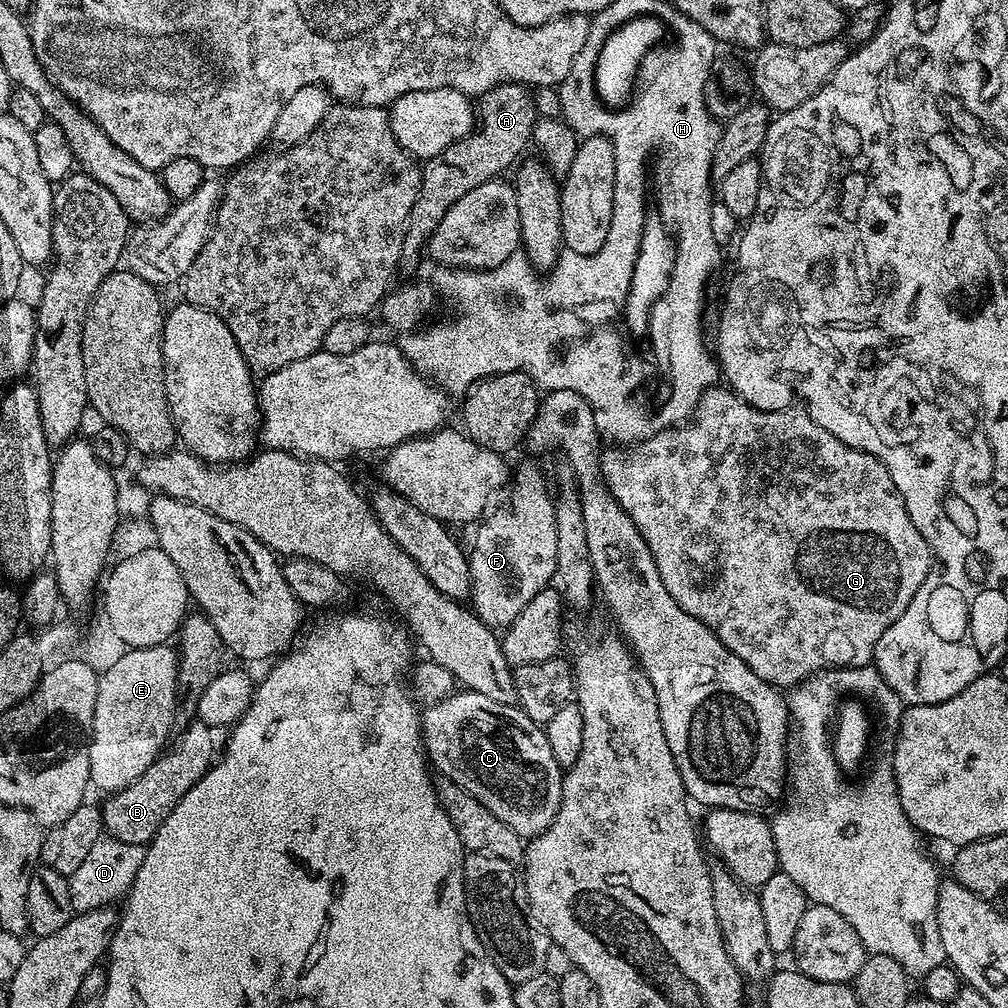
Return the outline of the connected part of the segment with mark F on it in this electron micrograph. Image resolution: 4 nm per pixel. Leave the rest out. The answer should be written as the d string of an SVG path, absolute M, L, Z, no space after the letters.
M524 464L517 472L515 469L507 496L508 501L497 512L489 511L479 521L472 552L470 548L467 553L472 587L470 608L493 630L507 628L538 590L553 583L558 558L556 501L539 466Z

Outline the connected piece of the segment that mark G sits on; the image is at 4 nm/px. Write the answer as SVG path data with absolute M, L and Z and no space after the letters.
M713 386L700 396L696 411L687 422L675 428L665 428L638 444L609 448L612 449L601 455L600 473L618 506L626 510L634 526L638 526L638 534L646 538L646 546L650 546L650 554L654 554L654 566L658 566L658 574L662 574L662 582L666 590L670 590L670 598L674 598L686 614L706 625L735 656L742 658L742 662L754 670L754 674L758 674L758 678L777 690L791 690L806 677L823 672L825 668L871 665L878 638L882 638L906 606L910 606L914 594L918 594L933 571L932 547L926 538L922 538L918 526L910 522L906 502L894 486L894 478L890 478L886 466L861 448L846 446L846 442L834 438L830 430L822 430L822 426L818 426L803 407L763 412L761 408L747 404L731 388Z

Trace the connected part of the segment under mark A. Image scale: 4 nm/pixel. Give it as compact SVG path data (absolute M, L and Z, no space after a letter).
M499 84L479 97L478 126L473 127L472 133L466 138L446 146L442 154L430 158L423 165L418 198L410 210L400 255L405 269L414 267L420 256L422 260L428 240L434 230L438 230L438 222L446 218L446 210L450 210L450 206L454 206L462 194L470 194L474 186L497 179L525 155L524 147L532 144L532 131L537 119L533 93L523 84Z

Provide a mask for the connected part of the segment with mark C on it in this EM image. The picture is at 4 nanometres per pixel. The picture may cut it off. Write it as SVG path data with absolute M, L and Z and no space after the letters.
M456 690L446 700L423 709L420 731L431 767L435 771L437 768L443 779L452 780L459 788L478 798L478 802L482 802L494 818L502 818L510 830L529 840L540 836L552 825L561 805L564 770L554 758L545 729L534 723L518 706L494 702L494 698L486 698L486 694Z

